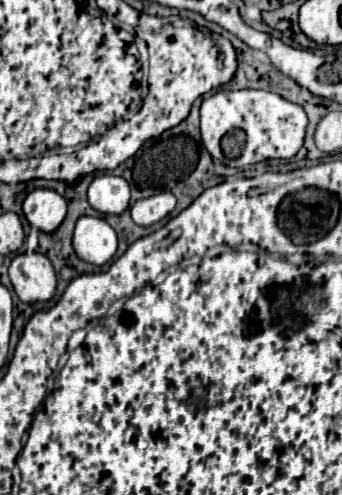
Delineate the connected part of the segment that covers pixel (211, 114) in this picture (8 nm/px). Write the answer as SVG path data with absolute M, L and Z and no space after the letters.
M220 90L202 100L200 132L206 150L222 164L244 168L270 158L292 158L304 144L306 112L268 90Z

